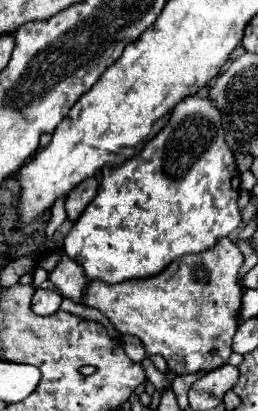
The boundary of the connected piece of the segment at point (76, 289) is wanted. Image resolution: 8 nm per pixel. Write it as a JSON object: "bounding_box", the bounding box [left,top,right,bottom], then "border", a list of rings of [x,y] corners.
{"bounding_box":[48,254,86,303],"border":[[[64,254],[57,266],[48,274],[48,278],[64,297],[80,303],[82,299],[80,295],[84,293],[86,279],[83,268],[78,263]]]}

